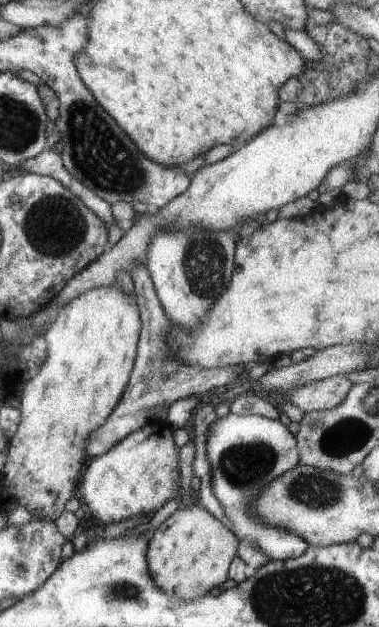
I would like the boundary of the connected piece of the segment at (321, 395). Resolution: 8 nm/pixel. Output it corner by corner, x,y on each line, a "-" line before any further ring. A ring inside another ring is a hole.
344,375
332,376
305,386
298,386
288,394
292,398
291,403
303,409
304,412
333,410
346,399
352,386
352,382

